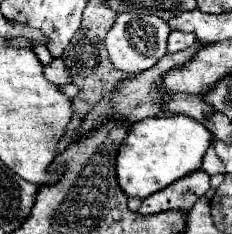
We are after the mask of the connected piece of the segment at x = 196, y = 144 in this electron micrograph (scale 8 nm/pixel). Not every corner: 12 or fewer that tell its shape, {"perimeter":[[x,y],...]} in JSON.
{"perimeter":[[188,116],[130,128],[118,184],[146,198],[200,170],[212,142]]}

